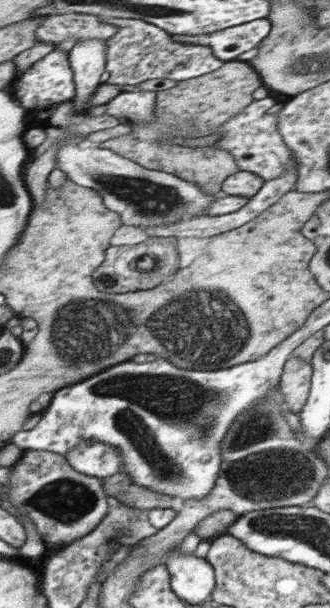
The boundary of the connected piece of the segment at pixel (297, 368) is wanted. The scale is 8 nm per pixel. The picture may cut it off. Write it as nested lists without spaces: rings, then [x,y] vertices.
[[[290,357],[285,363],[280,387],[288,410],[299,415],[311,394],[312,364],[301,357]]]

